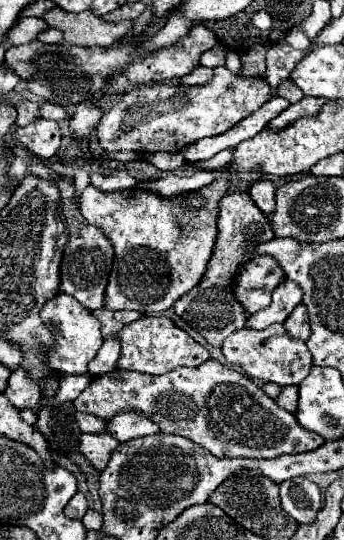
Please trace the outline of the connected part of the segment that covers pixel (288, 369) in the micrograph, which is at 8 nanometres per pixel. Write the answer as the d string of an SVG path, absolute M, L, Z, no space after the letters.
M283 323L279 325L269 325L267 329L239 329L235 333L231 333L223 345L221 351L227 359L229 365L237 365L241 367L241 371L245 375L249 375L251 379L261 379L261 381L271 381L277 385L299 385L309 369L311 369L311 353L305 345L305 341L297 341L297 337L291 337Z

